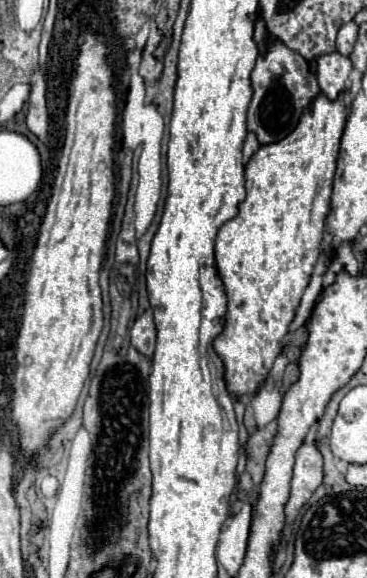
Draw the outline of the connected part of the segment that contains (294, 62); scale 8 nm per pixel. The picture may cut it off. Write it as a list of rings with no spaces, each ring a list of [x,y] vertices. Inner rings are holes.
[[[256,20],[254,38],[258,40],[260,56],[250,78],[254,96],[248,108],[248,130],[258,136],[260,144],[270,144],[282,140],[294,130],[294,124],[298,124],[302,108],[306,108],[306,104],[314,100],[314,96],[320,92],[320,86],[316,82],[316,76],[310,74],[308,62],[302,56],[290,52],[284,44],[270,44],[270,46],[266,44],[266,28],[262,20]]]

